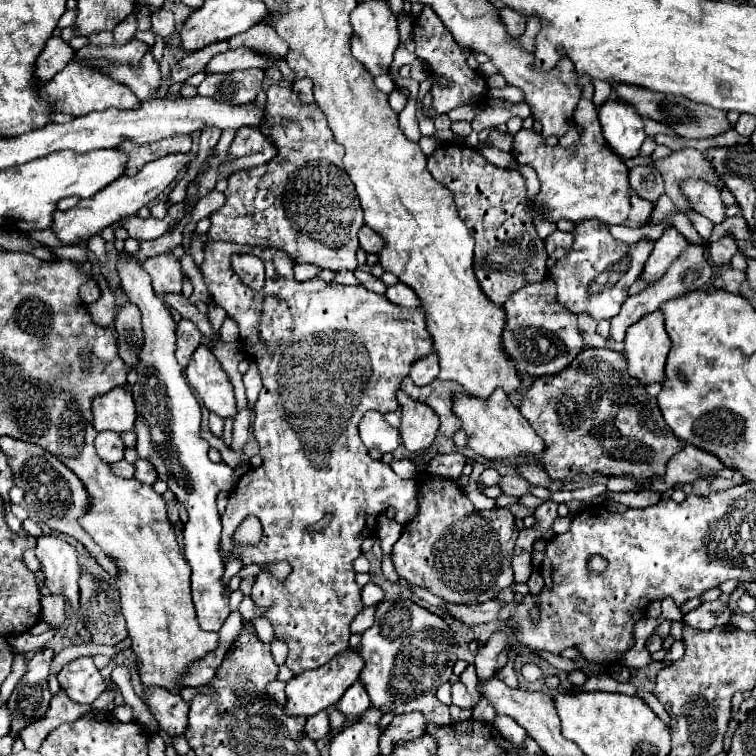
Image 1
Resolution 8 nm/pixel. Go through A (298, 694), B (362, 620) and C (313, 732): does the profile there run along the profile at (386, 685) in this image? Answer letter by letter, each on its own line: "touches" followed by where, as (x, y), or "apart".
A: touches (363, 663)
B: touches (373, 624)
C: apart

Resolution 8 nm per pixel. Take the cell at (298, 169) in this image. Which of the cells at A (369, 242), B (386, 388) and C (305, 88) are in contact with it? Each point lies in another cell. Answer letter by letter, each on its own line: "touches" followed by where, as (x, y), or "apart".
A: touches (357, 235)
B: touches (253, 246)
C: touches (299, 98)

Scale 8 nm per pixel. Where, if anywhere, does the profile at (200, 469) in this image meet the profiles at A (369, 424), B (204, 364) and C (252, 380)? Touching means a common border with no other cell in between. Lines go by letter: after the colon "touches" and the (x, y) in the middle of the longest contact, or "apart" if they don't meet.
A: apart
B: touches (191, 386)
C: apart

